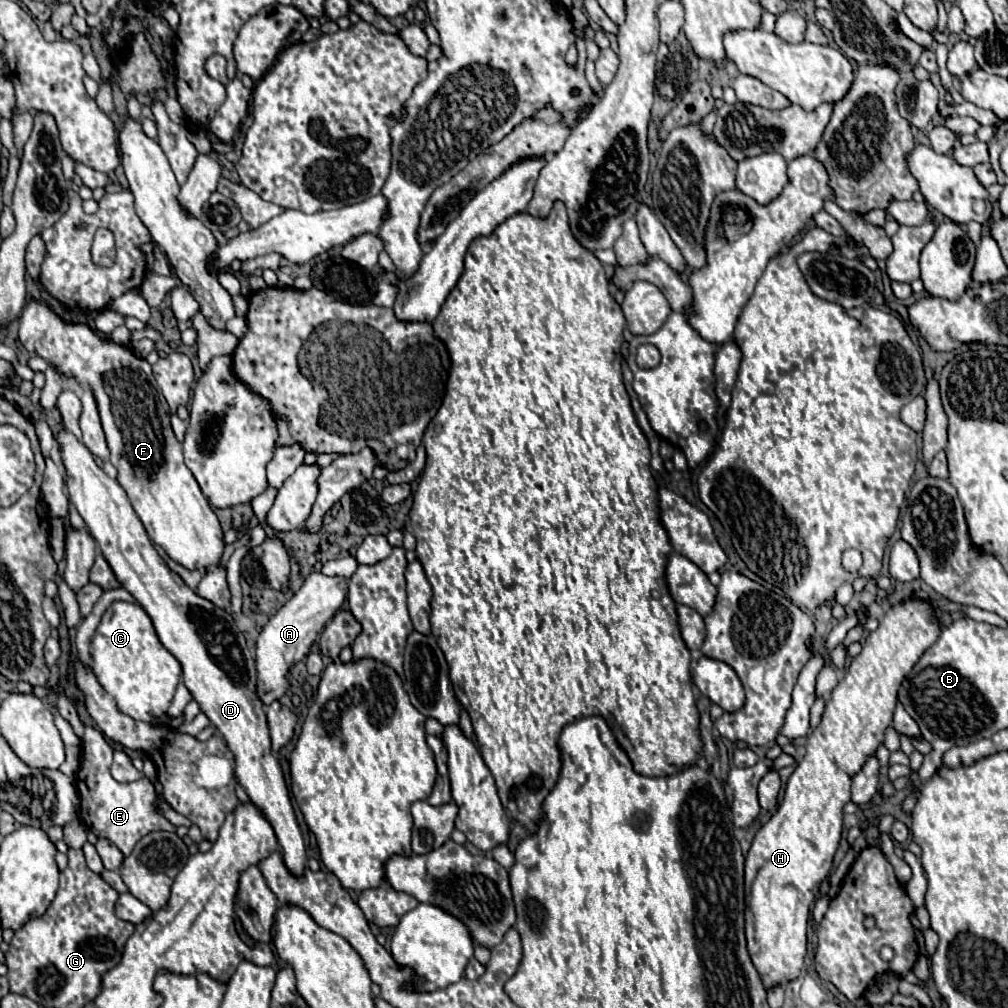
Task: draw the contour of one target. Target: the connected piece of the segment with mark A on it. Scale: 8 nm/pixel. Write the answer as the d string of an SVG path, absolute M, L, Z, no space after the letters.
M312 572L302 588L268 620L264 630L256 640L256 664L258 664L258 696L264 704L272 700L280 700L288 690L288 674L290 668L302 660L316 636L324 630L328 620L338 612L342 602L348 596L348 578L344 576L324 576L320 572Z

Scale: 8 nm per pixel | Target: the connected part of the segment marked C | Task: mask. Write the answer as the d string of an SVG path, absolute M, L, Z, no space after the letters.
M114 602L104 612L92 636L92 668L106 692L114 696L120 712L144 722L166 714L182 678L180 662L162 646L146 610L128 602Z

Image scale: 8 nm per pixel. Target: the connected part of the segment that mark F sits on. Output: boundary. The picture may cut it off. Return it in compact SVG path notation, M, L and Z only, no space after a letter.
M30 298L20 316L20 342L22 346L44 358L50 366L56 368L58 374L72 378L74 382L88 386L94 392L96 406L100 412L100 422L106 434L106 442L110 448L110 462L118 470L118 482L128 494L128 500L138 514L140 522L146 528L150 540L160 546L172 560L182 564L184 568L192 570L210 570L220 562L224 542L222 542L222 528L220 522L210 508L208 500L204 498L196 478L186 468L182 458L182 444L176 440L172 426L170 426L170 412L168 404L158 390L158 384L152 376L152 366L146 358L134 354L132 348L120 346L108 340L106 334L92 330L88 324L72 324L62 320L50 306Z

